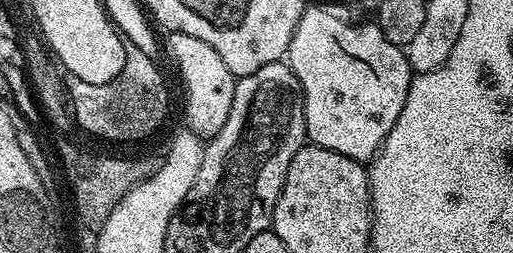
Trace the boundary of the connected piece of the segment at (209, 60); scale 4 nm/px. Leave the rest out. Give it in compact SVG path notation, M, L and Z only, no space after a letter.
M170 31L164 36L163 47L169 50L173 63L177 66L176 74L184 83L183 98L186 109L190 110L190 119L202 140L208 141L223 129L227 117L231 113L231 101L235 93L235 77L227 65L223 65L223 57L207 45L207 41L199 41L199 37L187 37L187 33Z

